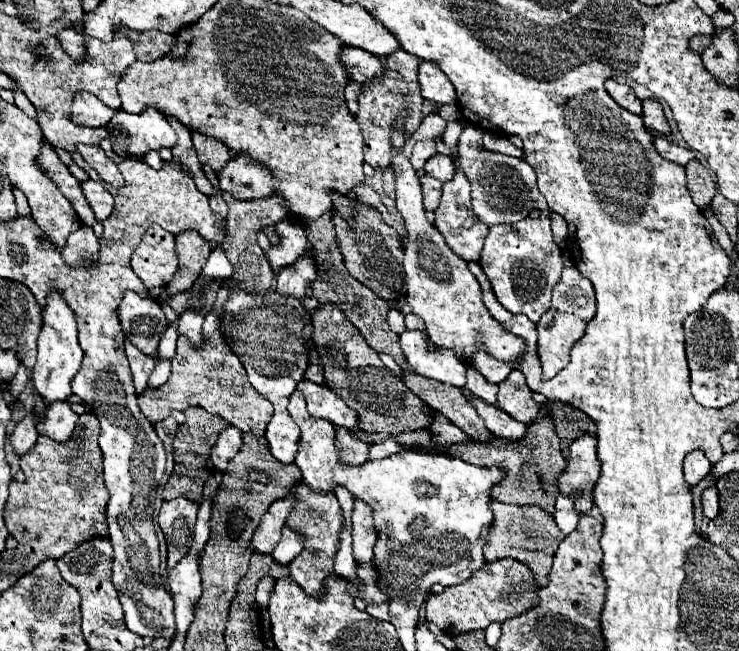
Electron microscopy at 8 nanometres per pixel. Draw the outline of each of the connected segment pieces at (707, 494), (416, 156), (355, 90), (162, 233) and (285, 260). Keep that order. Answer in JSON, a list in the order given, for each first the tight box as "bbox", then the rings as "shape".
[{"bbox":[701,486,719,518],"shape":[[[715,486],[705,488],[703,496],[701,496],[701,502],[703,502],[703,514],[707,518],[715,518],[717,512],[719,512],[719,494],[717,494],[717,488]]]},{"bbox":[411,142,437,170],"shape":[[[417,142],[413,148],[413,156],[411,156],[411,164],[415,170],[423,170],[425,162],[437,154],[437,148],[431,142]]]},{"bbox":[345,82,359,116],"shape":[[[351,82],[347,84],[347,90],[345,90],[345,100],[347,100],[347,106],[349,106],[349,112],[355,116],[357,114],[357,94],[359,94],[359,84],[357,82]]]},{"bbox":[131,226,179,290],"shape":[[[151,226],[131,256],[131,268],[143,280],[147,290],[165,290],[165,286],[179,270],[175,236],[161,226]]]},{"bbox":[267,218,307,270],"shape":[[[293,218],[281,220],[275,228],[277,228],[277,234],[281,236],[281,244],[277,248],[271,246],[267,250],[267,258],[273,266],[273,270],[279,270],[279,268],[295,262],[303,254],[305,244],[307,244],[307,236],[305,236],[301,224]]]}]

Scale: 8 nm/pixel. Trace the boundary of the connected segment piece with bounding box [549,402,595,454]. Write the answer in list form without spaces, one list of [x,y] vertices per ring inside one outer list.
[[[553,402],[549,414],[555,420],[555,432],[561,438],[561,452],[569,452],[569,442],[577,440],[579,436],[595,436],[595,424],[577,408],[571,408],[563,402]]]

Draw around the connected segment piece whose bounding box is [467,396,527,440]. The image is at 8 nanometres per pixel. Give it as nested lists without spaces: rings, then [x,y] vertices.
[[[467,396],[469,404],[475,406],[477,414],[485,420],[485,426],[495,434],[495,436],[501,436],[501,438],[511,438],[511,440],[519,440],[527,426],[523,426],[521,422],[517,420],[511,420],[511,416],[507,416],[501,408],[493,406],[493,404],[487,404],[485,400],[477,398],[477,396]]]

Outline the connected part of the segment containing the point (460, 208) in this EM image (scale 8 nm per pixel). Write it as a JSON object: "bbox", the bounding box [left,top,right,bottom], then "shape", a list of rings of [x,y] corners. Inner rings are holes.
{"bbox":[435,160,489,262],"shape":[[[455,160],[455,166],[457,166],[455,178],[443,184],[441,204],[439,204],[439,208],[435,210],[435,226],[437,226],[437,230],[443,234],[447,246],[449,246],[457,256],[461,256],[463,260],[471,262],[471,260],[479,260],[479,254],[481,254],[481,248],[483,248],[483,240],[485,240],[489,228],[487,228],[485,224],[481,224],[481,222],[477,220],[477,216],[473,214],[473,210],[471,210],[471,196],[469,196],[469,192],[471,192],[469,182],[467,182],[467,178],[463,176],[463,172],[461,172],[457,160]]]}

